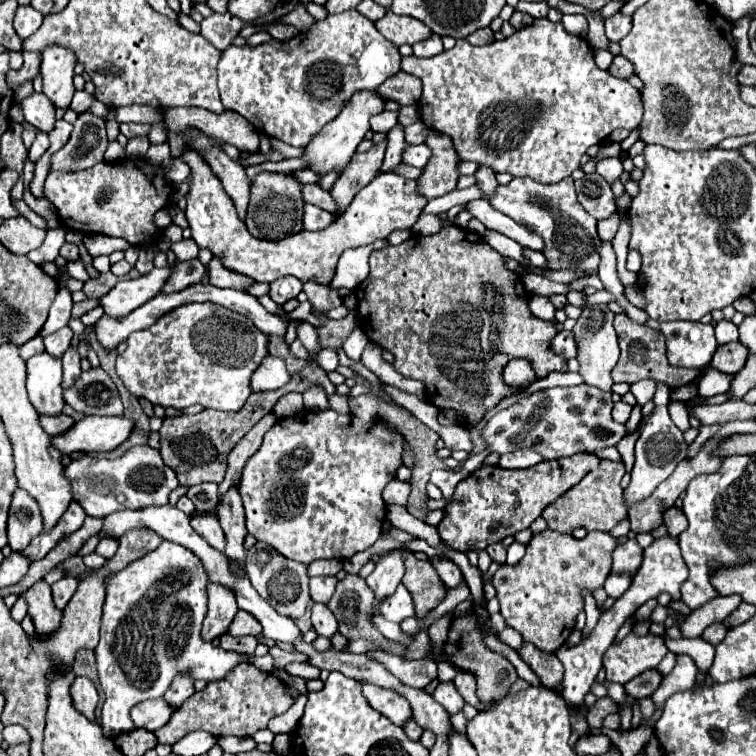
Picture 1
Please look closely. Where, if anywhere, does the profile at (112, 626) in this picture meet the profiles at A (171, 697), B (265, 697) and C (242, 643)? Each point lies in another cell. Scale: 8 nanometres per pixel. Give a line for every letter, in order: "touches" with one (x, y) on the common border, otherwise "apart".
A: touches (174, 681)
B: touches (239, 665)
C: touches (234, 650)

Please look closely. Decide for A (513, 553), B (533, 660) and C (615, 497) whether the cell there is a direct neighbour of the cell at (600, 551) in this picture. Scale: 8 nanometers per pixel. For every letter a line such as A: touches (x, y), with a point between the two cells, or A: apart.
A: touches (521, 558)
B: touches (539, 648)
C: touches (559, 531)

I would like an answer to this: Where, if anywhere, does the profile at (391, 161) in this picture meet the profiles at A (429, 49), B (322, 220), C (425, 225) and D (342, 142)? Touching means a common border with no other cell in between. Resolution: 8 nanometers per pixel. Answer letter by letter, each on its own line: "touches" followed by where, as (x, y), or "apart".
A: apart
B: apart
C: apart
D: apart

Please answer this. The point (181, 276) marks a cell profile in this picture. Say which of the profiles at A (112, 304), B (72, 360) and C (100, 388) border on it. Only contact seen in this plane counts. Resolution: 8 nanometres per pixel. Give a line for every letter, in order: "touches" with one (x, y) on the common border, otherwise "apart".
A: touches (166, 279)
B: apart
C: apart

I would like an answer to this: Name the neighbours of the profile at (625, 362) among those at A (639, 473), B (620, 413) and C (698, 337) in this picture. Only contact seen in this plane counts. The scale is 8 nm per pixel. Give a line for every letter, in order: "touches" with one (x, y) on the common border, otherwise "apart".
A: touches (666, 383)
B: apart
C: touches (666, 350)

